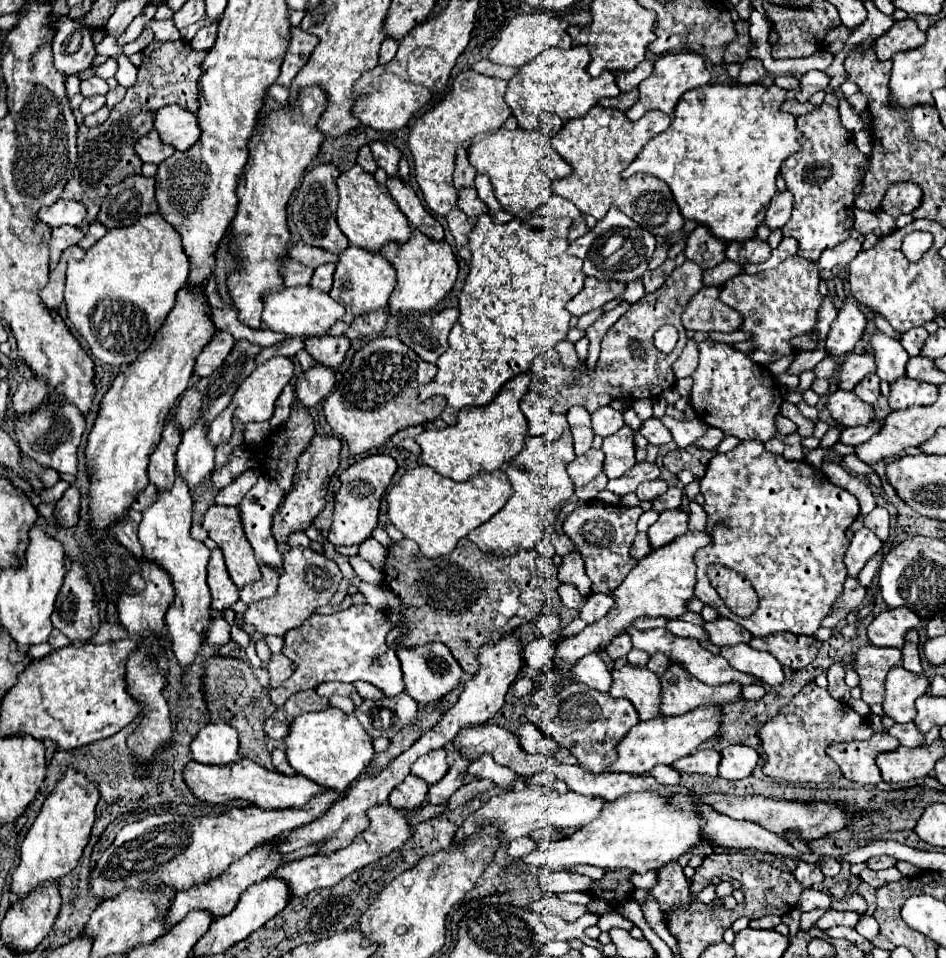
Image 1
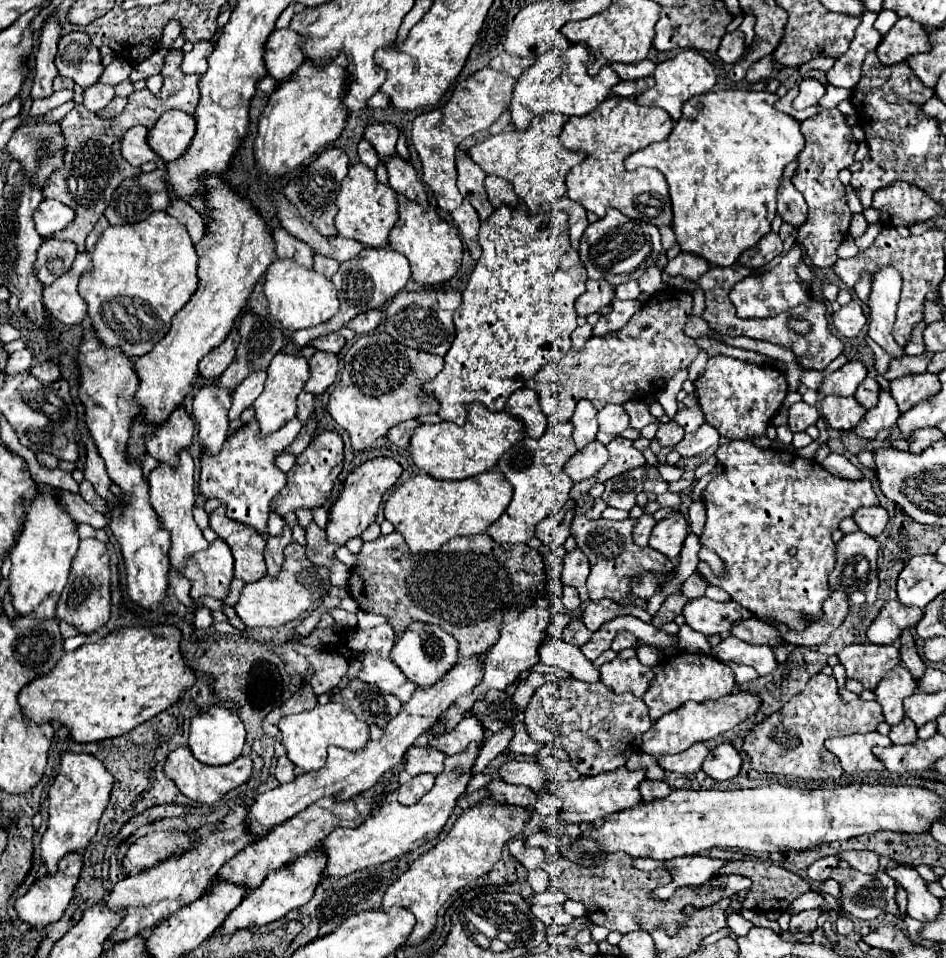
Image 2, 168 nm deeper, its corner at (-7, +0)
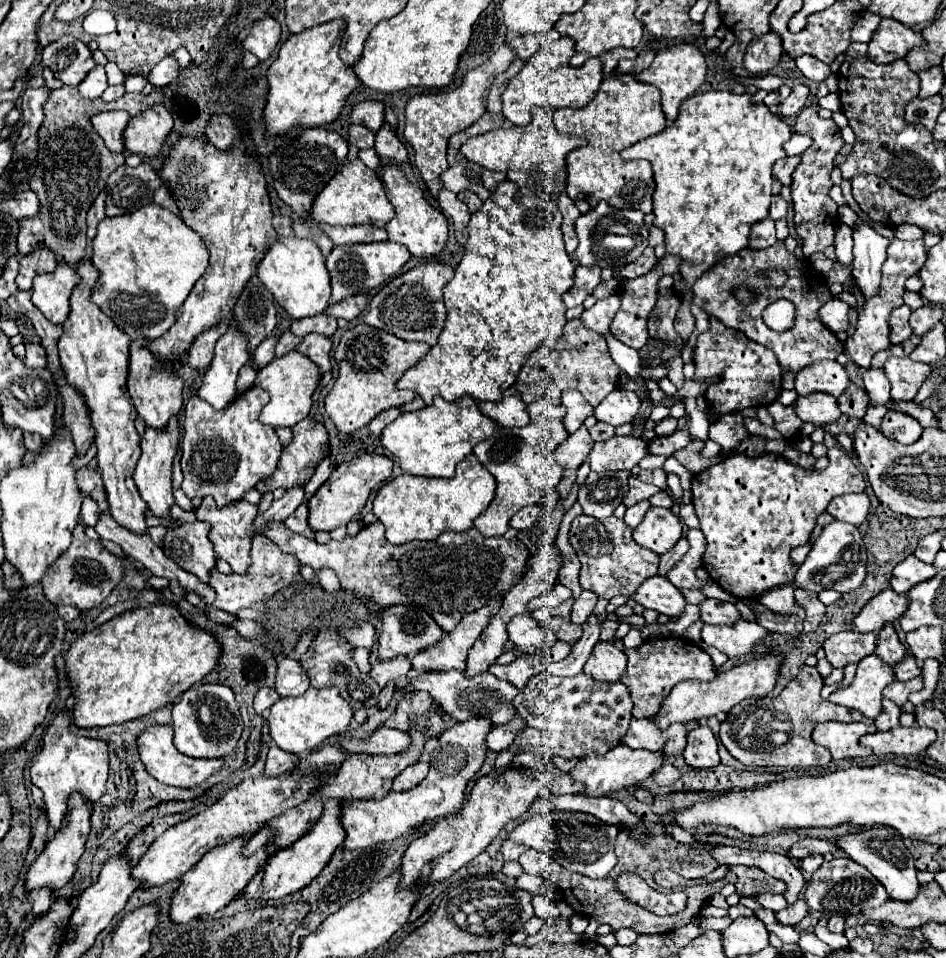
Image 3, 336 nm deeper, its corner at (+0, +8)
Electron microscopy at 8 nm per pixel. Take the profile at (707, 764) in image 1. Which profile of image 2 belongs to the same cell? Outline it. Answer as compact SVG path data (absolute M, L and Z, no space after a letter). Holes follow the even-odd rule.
M693 744L687 752L679 752L675 756L665 756L659 760L661 768L675 774L695 774L701 770L703 762L709 758L711 750L705 744Z

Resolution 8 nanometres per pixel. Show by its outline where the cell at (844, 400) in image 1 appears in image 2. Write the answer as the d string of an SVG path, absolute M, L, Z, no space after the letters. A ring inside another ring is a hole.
M825 396L821 404L823 418L835 430L853 430L865 412L867 410L857 400L845 396Z

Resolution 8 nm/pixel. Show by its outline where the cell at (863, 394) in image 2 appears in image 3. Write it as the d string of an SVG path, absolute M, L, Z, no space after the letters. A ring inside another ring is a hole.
M850 384L850 388L844 392L844 396L838 398L838 406L846 416L862 420L866 414L866 408L868 408L868 394L860 386Z

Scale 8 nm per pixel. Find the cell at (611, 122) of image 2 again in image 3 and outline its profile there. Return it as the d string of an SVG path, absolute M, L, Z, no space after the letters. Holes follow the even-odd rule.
M616 74L612 78L606 78L600 84L600 90L596 98L584 106L584 108L558 108L554 112L554 124L560 134L578 134L588 140L586 146L572 150L566 156L566 170L568 170L568 196L572 200L586 200L592 208L604 200L614 208L638 208L644 214L652 212L652 192L654 192L654 178L652 168L646 160L632 160L626 162L620 158L620 150L626 146L632 146L652 134L658 134L666 128L666 118L660 104L660 90L656 86L650 86L646 82L636 80L632 74Z

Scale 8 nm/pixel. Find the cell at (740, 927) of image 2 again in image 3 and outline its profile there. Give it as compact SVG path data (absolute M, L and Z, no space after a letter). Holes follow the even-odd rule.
M726 916L726 918L704 918L704 924L700 924L704 930L718 930L722 932L732 920Z

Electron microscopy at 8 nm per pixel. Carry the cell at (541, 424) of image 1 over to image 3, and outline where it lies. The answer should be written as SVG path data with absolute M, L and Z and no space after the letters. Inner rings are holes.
M514 388L504 390L504 396L500 402L476 402L480 412L484 416L488 416L490 420L494 420L498 426L524 426L528 424L528 410L526 404L520 400L520 396L516 396Z

